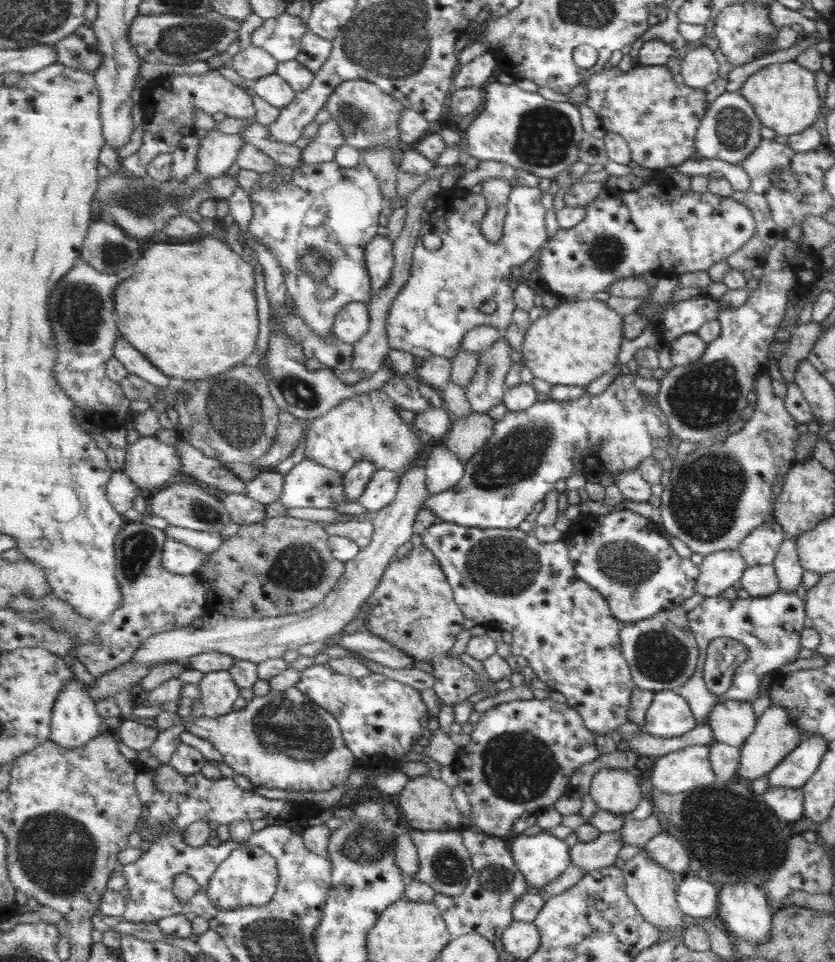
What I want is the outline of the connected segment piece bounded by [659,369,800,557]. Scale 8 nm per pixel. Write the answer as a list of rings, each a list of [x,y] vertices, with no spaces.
[[[764,369],[757,377],[755,406],[746,421],[720,441],[708,446],[697,445],[687,454],[679,453],[673,462],[671,480],[663,492],[663,502],[659,504],[662,527],[667,534],[681,540],[693,553],[702,557],[717,551],[735,551],[755,528],[772,521],[771,489],[789,471],[795,454],[793,448],[800,434],[795,431],[798,422],[785,410],[783,398],[773,393],[770,382]]]

